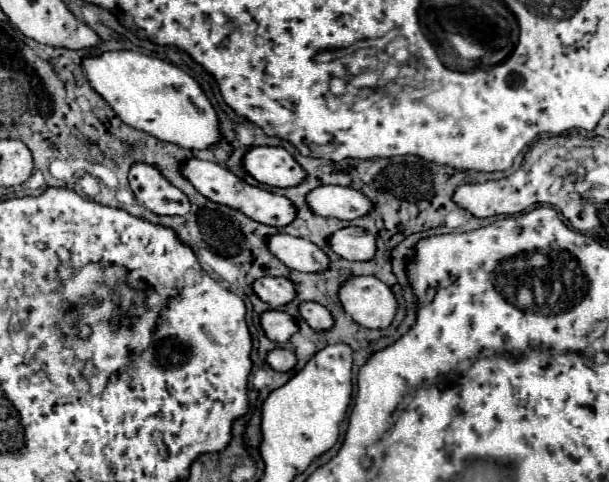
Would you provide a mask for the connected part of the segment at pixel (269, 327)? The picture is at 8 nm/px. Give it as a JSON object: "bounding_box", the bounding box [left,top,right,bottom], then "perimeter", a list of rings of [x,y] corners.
{"bounding_box":[261,310,297,342],"perimeter":[[[267,310],[261,314],[261,328],[265,332],[265,336],[273,342],[287,342],[295,332],[297,332],[297,324],[295,320],[281,310]]]}

